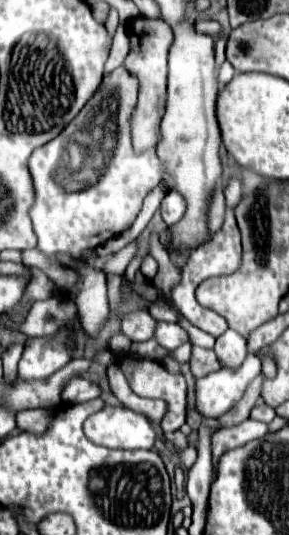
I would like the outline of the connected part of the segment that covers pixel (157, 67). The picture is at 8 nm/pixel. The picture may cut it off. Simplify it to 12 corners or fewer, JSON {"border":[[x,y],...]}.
{"border":[[144,18],[144,35],[126,27],[122,67],[138,79],[130,117],[136,153],[158,141],[166,101],[172,31]]}

